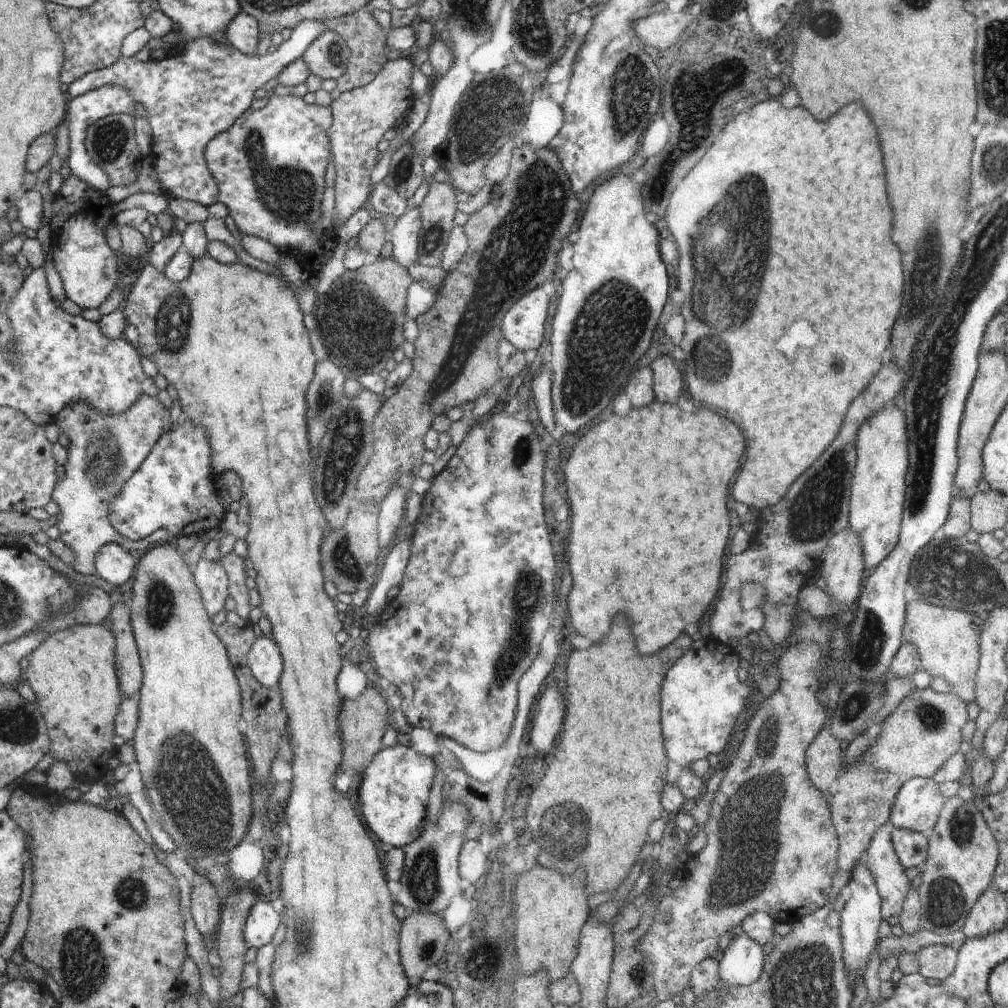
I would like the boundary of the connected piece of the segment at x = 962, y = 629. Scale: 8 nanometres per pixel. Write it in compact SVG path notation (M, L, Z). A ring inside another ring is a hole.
M917 599L905 606L906 623L902 634L919 650L922 669L930 676L945 678L952 685L950 693L969 704L975 700L975 678L979 667L980 631L984 621L974 613L939 607Z

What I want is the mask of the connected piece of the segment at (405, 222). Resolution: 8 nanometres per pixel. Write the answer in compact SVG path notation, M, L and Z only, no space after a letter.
M419 207L409 209L396 221L392 231L388 234L393 246L392 258L407 270L419 262L418 235L421 229Z

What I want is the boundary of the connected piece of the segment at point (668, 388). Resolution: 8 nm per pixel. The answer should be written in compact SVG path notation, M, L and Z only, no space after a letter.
M665 354L653 360L649 367L653 372L655 398L664 404L676 404L682 388L682 372L672 355Z

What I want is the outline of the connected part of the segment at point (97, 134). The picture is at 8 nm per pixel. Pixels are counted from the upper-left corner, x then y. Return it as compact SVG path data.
M110 115L91 124L86 131L85 149L94 164L109 176L112 187L132 184L143 165L144 153L135 139L135 120L128 115Z

